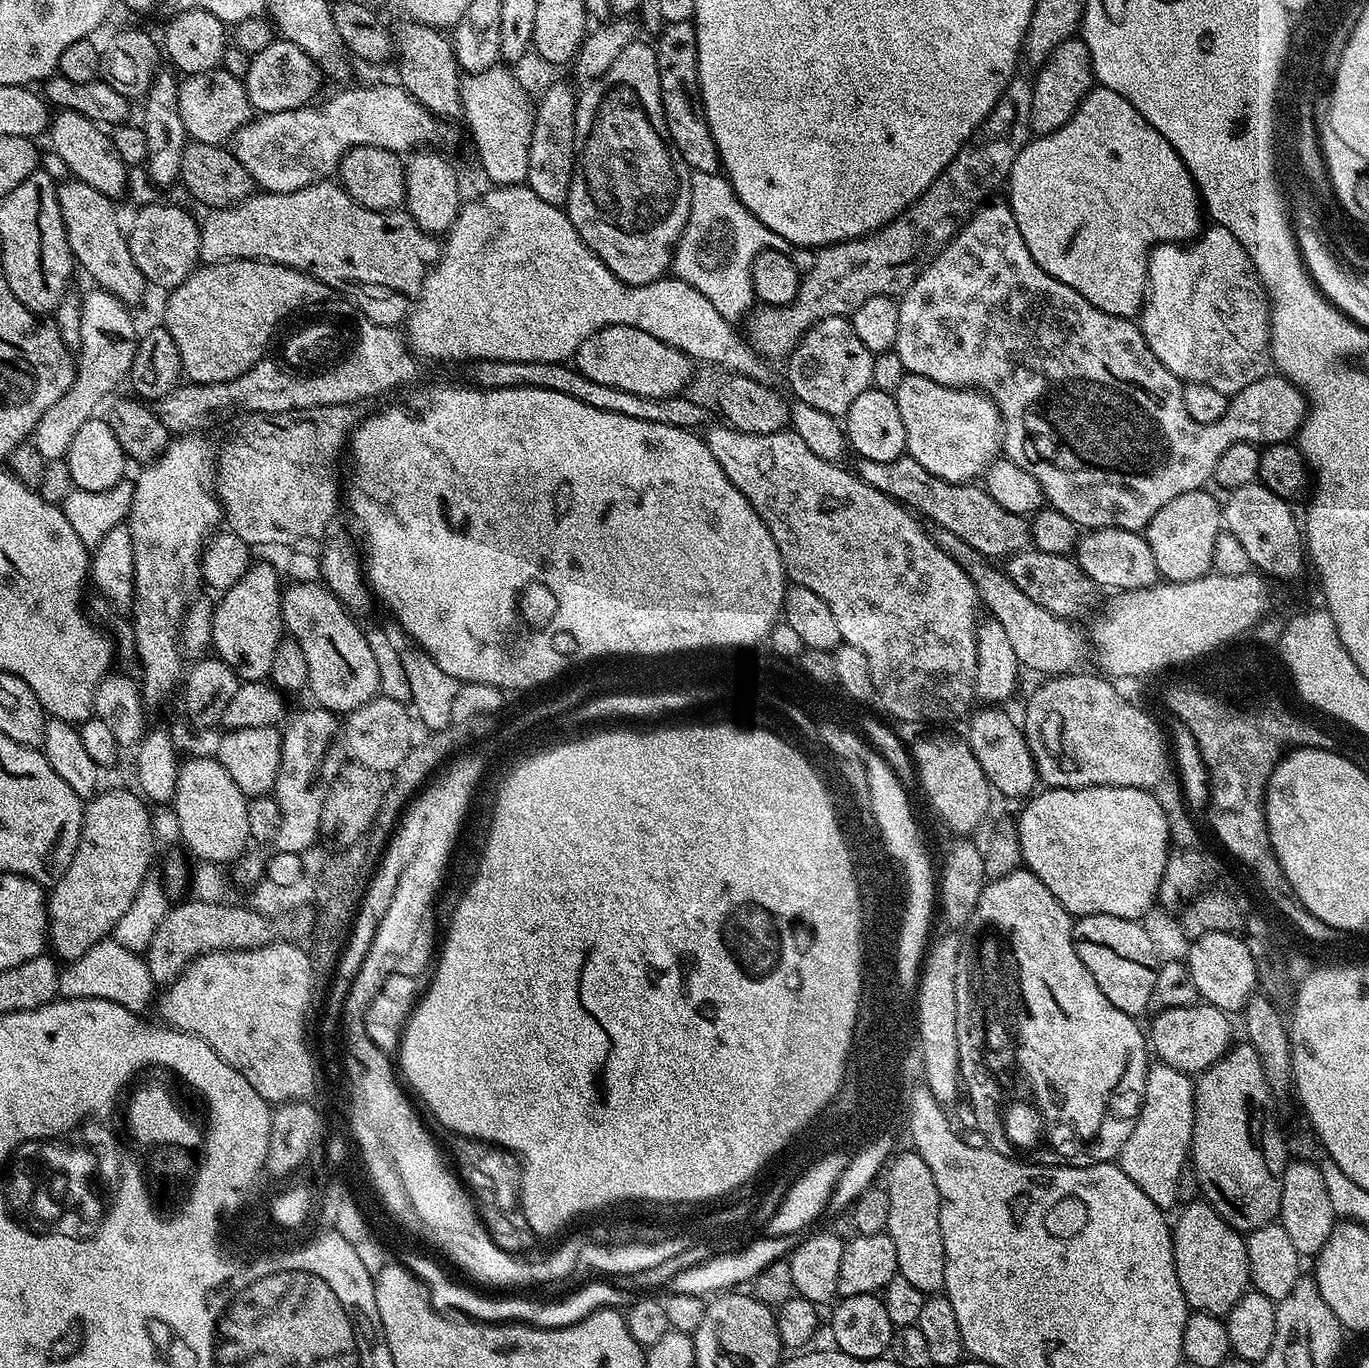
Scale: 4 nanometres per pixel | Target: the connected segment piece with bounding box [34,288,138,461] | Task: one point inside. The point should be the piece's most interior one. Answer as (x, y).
(109, 338)

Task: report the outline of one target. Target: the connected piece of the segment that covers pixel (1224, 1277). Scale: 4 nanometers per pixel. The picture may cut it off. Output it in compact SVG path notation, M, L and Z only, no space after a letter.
M1203 1199L1185 1203L1179 1212L1180 1217L1174 1220L1171 1229L1174 1266L1182 1294L1189 1309L1211 1316L1227 1317L1228 1311L1250 1288L1245 1237L1230 1227Z

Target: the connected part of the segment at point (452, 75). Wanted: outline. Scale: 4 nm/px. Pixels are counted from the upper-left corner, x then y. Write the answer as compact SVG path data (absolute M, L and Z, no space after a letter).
M400 22L392 32L394 64L400 67L398 84L437 118L461 115L460 82L462 73L456 62L451 39L443 31L425 24Z

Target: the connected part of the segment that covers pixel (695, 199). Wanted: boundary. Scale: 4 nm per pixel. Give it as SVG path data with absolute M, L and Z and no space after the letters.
M692 172L692 209L672 254L671 271L675 279L694 286L694 290L702 290L702 294L714 302L718 314L736 322L739 316L747 317L754 307L752 264L756 255L784 247L781 236L762 226L762 222L742 206L727 176Z

